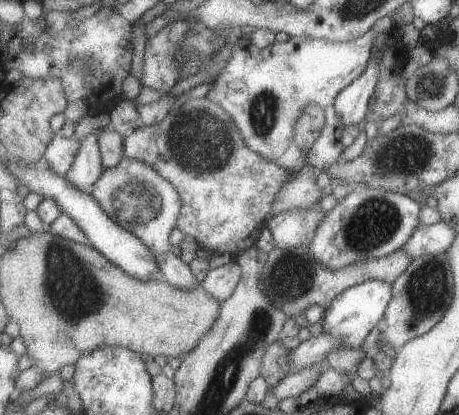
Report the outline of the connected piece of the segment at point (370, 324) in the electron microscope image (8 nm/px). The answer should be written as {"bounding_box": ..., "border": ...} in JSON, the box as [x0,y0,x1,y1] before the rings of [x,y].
{"bounding_box":[321,280,392,349],"border":[[[368,280],[341,291],[327,306],[326,319],[321,328],[327,334],[339,336],[343,348],[359,349],[373,327],[380,327],[384,313],[392,300],[392,286],[380,280]]]}

